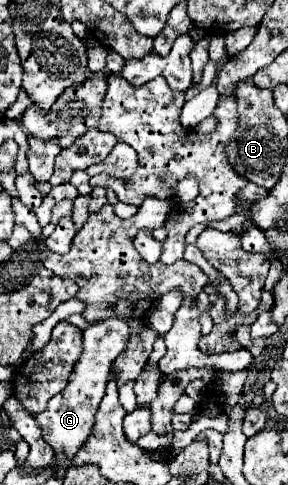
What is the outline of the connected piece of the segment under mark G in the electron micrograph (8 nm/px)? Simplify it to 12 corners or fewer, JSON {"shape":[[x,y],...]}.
{"shape":[[128,323],[84,331],[70,383],[32,415],[56,455],[72,459],[92,433]]}

